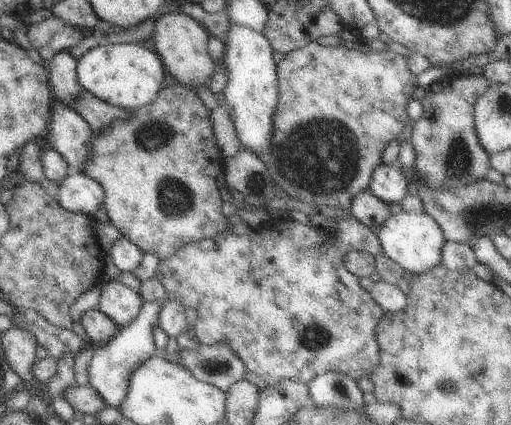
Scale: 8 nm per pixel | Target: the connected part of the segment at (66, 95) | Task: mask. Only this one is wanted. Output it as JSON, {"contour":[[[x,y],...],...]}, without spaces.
{"contour":[[[69,49],[57,53],[49,61],[49,85],[52,93],[56,100],[63,101],[63,105],[71,108],[73,99],[84,89],[77,75],[77,62]]]}

